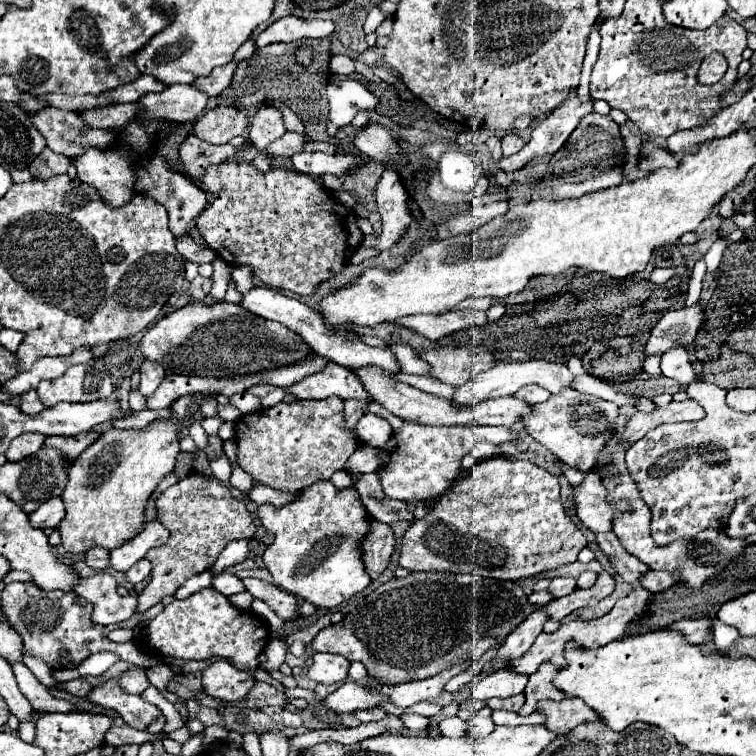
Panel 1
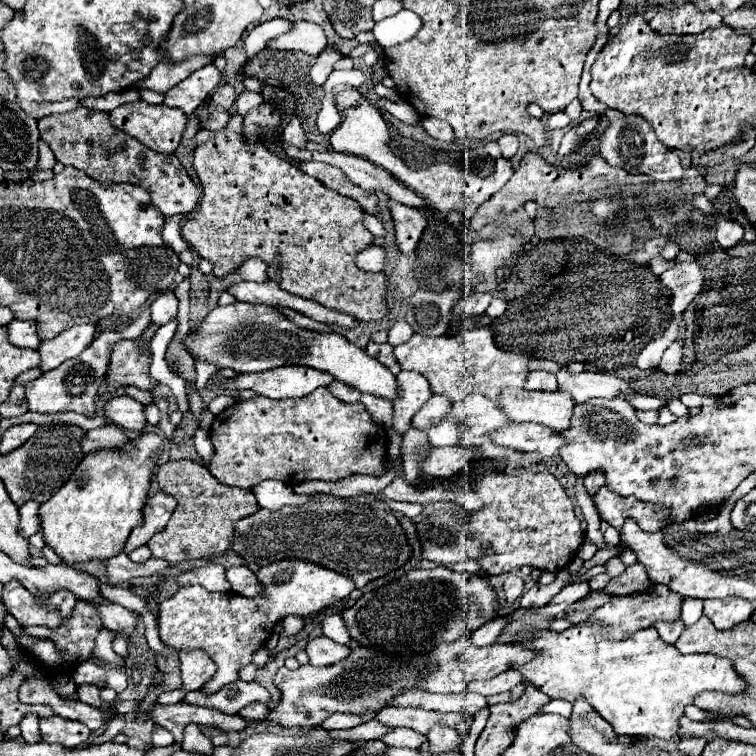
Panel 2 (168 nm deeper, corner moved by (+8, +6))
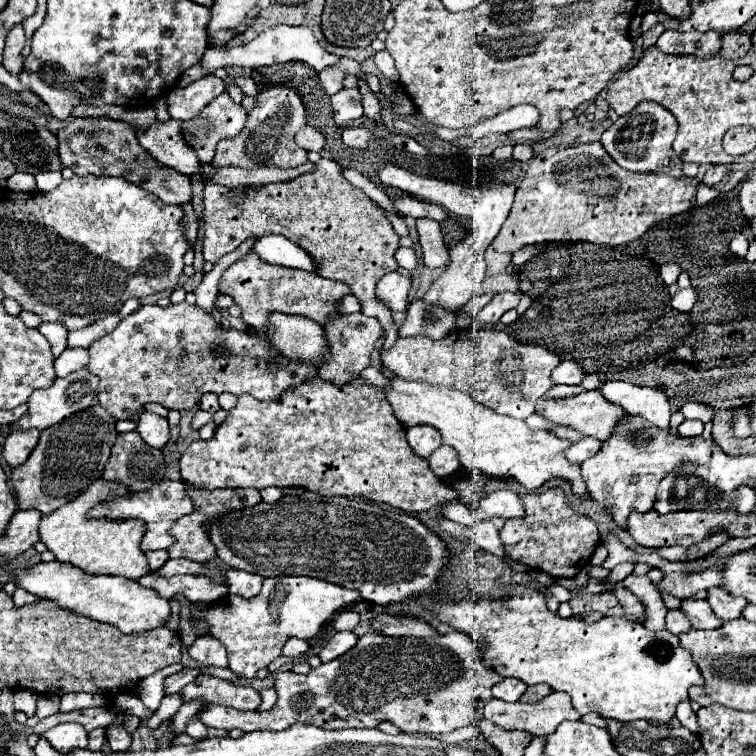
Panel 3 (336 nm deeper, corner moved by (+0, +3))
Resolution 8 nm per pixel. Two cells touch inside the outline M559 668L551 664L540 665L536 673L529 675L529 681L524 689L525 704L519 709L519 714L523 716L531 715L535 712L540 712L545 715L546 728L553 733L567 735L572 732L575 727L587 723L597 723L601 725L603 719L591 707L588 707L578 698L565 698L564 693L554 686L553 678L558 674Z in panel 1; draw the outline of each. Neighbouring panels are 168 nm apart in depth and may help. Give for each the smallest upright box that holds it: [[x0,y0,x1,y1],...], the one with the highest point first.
[[519,664,564,716],[538,698,603,735]]

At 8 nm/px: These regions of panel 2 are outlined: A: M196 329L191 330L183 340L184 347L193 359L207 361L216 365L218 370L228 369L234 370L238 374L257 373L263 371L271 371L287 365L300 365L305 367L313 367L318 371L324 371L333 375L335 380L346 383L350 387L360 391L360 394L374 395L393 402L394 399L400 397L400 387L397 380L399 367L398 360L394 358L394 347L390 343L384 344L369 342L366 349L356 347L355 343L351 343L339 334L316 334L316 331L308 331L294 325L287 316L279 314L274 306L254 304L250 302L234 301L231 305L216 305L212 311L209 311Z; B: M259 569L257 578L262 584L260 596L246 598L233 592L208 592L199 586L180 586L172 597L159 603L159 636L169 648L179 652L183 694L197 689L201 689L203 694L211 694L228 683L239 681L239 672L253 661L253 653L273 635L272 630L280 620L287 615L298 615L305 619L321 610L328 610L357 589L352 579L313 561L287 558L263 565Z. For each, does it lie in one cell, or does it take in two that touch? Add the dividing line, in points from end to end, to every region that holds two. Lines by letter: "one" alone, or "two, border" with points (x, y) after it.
A: two, border (365, 349), (380, 361), (396, 376)
B: two, border (179, 652), (181, 650), (199, 649), (215, 664), (216, 669), (213, 677), (200, 688)

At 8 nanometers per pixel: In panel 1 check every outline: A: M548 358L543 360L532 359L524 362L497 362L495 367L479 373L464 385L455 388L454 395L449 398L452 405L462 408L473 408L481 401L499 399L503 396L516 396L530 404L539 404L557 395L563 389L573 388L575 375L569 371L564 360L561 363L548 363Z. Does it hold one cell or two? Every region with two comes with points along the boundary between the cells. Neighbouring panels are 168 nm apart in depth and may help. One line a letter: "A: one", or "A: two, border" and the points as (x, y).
A: two, border (550, 394), (541, 385), (531, 383), (525, 384), (515, 395)

